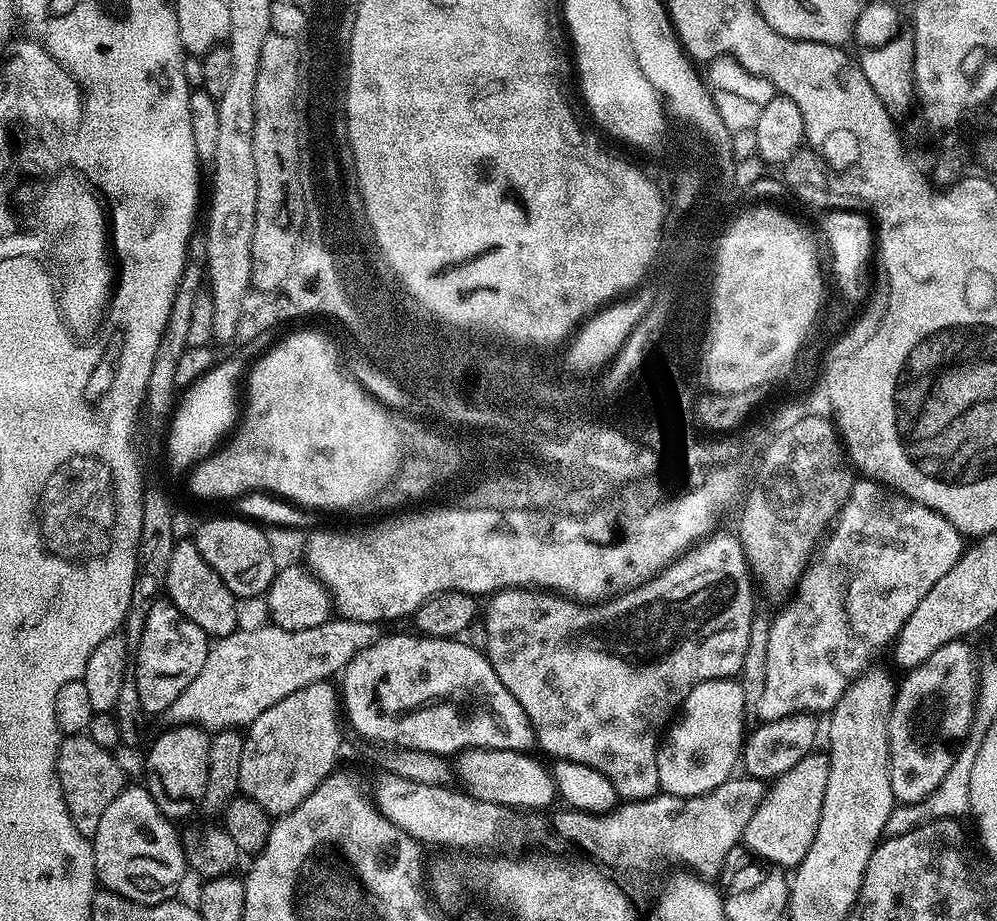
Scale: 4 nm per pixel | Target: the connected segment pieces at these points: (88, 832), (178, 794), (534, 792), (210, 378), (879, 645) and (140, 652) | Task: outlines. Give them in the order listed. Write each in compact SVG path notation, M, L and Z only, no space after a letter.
M86 734L64 736L61 739L56 755L56 773L62 786L62 794L66 798L66 806L70 810L70 818L74 826L78 826L78 834L91 838L98 830L98 821L102 819L102 813L126 786L124 772L116 758Z
M177 724L165 729L148 752L146 787L152 801L163 810L165 816L188 816L199 804L205 803L210 736L205 729L195 724Z
M466 748L459 753L454 760L454 772L461 780L463 787L469 795L472 795L476 800L482 802L494 802L501 804L503 808L513 810L528 810L524 808L548 808L553 807L552 799L555 801L558 796L558 789L553 773L548 772L535 760L534 757L528 756L527 751L517 750L515 748Z
M238 360L220 361L183 391L166 433L166 458L172 471L184 475L217 451L235 429L240 416L238 386L246 374L246 364Z
M857 479L853 483L848 500L837 512L830 531L823 537L818 551L809 560L804 572L801 573L800 581L796 584L790 596L792 601L780 613L775 613L772 616L770 642L766 645L766 686L762 690L760 699L755 701L754 704L757 714L760 715L759 719L767 721L800 713L831 713L832 709L836 707L836 703L844 697L844 692L848 689L849 684L857 676L863 676L865 672L869 671L871 664L868 663L884 647L885 651L895 641L896 636L906 622L906 618L910 618L910 614L914 614L914 606L918 606L918 602L922 602L922 598L926 598L930 586L934 586L934 582L938 582L938 578L942 578L942 574L946 574L946 570L950 570L954 566L954 562L958 562L960 553L965 551L965 548L965 537L961 536L959 530L949 522L947 516L914 502L909 496L902 496L891 488L885 488L883 484L878 484L875 480Z
M157 598L154 606L150 606L150 614L146 614L142 638L134 649L134 679L138 686L138 702L142 702L144 713L167 713L174 698L178 698L178 694L182 694L182 690L186 690L186 686L190 686L190 682L198 678L198 670L202 670L202 665L206 662L209 647L210 637L202 629L194 626L194 622L190 622L190 618L186 618L186 614L178 611L168 599Z

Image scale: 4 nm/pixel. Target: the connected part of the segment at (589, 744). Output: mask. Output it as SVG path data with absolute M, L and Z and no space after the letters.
M716 534L686 552L675 563L669 564L659 576L653 580L611 599L603 606L579 606L566 598L555 598L550 594L529 594L524 590L505 589L493 592L487 597L482 608L482 622L486 626L488 647L486 655L494 674L518 698L522 710L532 724L536 734L536 744L544 747L556 760L573 760L586 766L594 766L606 778L610 778L610 786L614 786L617 797L621 801L649 800L661 791L658 782L658 758L656 750L660 746L662 733L669 727L670 721L677 715L684 699L698 686L707 680L724 680L737 675L746 658L746 641L750 638L750 622L754 611L752 604L753 573L748 566L748 559L739 539L735 535Z

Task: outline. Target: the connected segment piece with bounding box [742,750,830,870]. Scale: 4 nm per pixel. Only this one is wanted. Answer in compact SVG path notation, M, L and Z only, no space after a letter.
M813 750L771 785L763 803L750 818L744 831L743 847L753 856L780 870L794 870L806 858L810 842L818 830L822 814L822 798L830 778L828 758L823 751Z

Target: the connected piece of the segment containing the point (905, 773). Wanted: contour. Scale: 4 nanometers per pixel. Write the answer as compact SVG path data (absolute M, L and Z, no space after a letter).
M964 640L934 650L926 662L911 669L895 689L888 719L888 765L892 795L900 804L926 798L950 774L956 753L972 730L980 695L978 663Z

